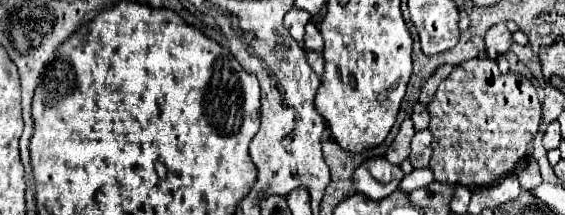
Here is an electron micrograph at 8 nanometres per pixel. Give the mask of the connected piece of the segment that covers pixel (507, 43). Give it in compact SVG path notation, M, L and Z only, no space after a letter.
M500 22L500 24L496 24L496 26L492 26L488 30L488 34L486 34L486 48L490 48L490 46L494 46L498 54L504 54L504 52L510 50L510 46L512 46L512 34L506 28L504 22Z

